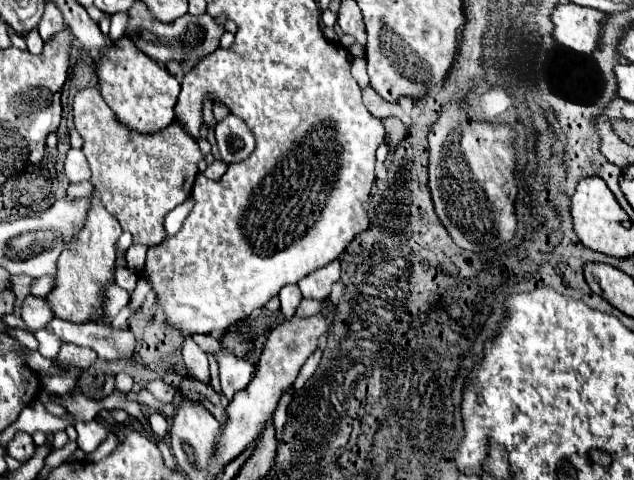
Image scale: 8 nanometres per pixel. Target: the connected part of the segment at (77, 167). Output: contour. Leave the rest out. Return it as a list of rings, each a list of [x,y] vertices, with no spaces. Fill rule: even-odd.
[[[70,148],[64,161],[64,173],[70,183],[80,183],[90,179],[91,170],[82,149]]]

